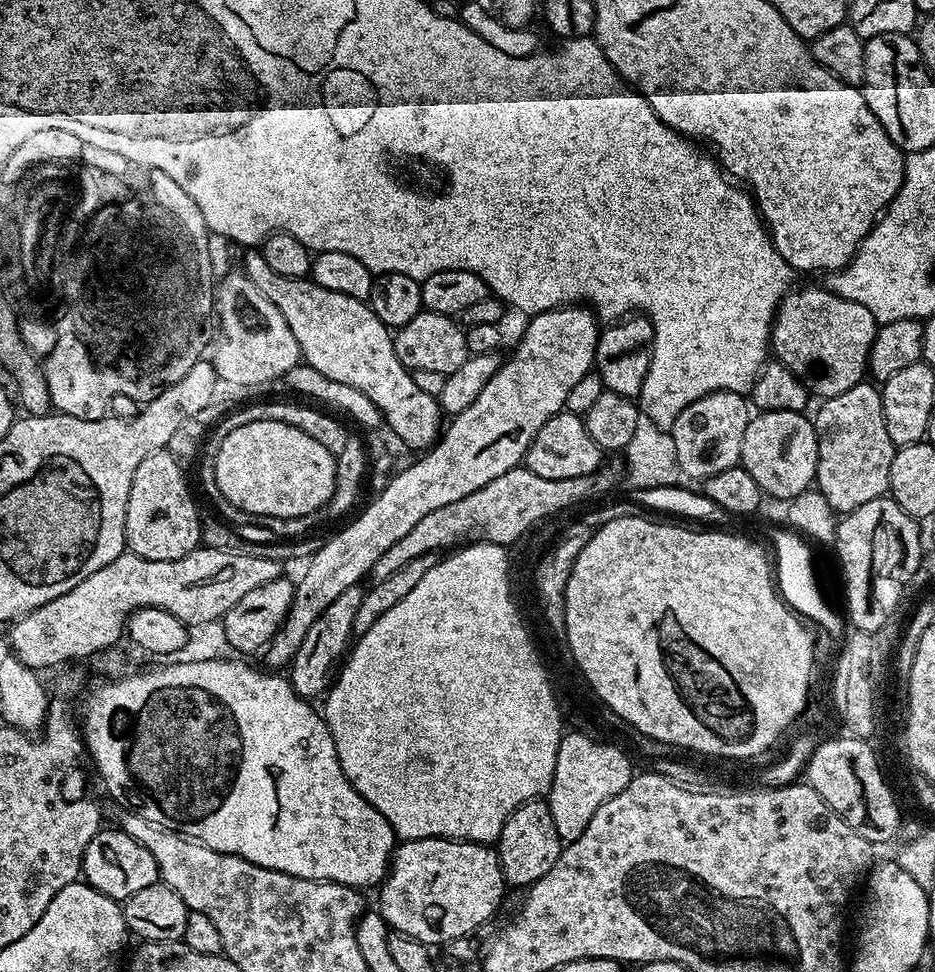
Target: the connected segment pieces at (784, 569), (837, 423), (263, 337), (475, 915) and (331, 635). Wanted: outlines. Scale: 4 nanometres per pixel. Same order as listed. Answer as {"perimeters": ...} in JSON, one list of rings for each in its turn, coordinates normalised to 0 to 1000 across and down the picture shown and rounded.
{"perimeters":[[[[826,541],[821,545],[821,553],[828,562],[828,595],[831,608],[839,618],[852,633],[875,642],[886,653],[898,657],[904,653],[905,640],[902,633],[881,615],[876,603],[871,580],[868,578],[867,561],[848,544]]],[[[928,394],[916,395],[909,401],[905,401],[905,405],[884,408],[878,415],[881,417],[874,422],[873,428],[871,427],[875,451],[875,479],[871,498],[876,509],[881,510],[883,516],[888,516],[895,529],[909,528],[918,521],[926,521],[926,516],[950,506],[952,475],[956,475],[959,458],[954,457],[948,447],[948,434],[941,413],[942,400],[936,394]]],[[[252,278],[236,292],[234,289],[229,300],[229,325],[232,330],[235,328],[235,342],[240,345],[240,351],[232,356],[231,363],[228,364],[226,378],[239,394],[241,391],[252,399],[287,395],[290,391],[298,392],[314,376],[322,373],[321,357],[319,348],[314,348],[314,340],[306,335],[306,327],[302,327],[297,315],[286,309],[280,298],[276,298],[276,294],[272,294],[272,290],[267,290],[260,279]]],[[[451,862],[428,864],[419,874],[415,900],[406,906],[406,943],[415,950],[420,960],[437,963],[459,973],[478,973],[483,967],[504,964],[508,955],[513,955],[535,934],[541,910],[535,894],[535,882],[529,871],[520,868],[504,868],[501,864],[474,864]]],[[[385,601],[374,603],[374,607],[366,607],[366,611],[361,611],[361,615],[353,619],[353,623],[349,623],[347,631],[336,640],[336,644],[327,648],[327,656],[323,656],[323,665],[319,665],[319,673],[314,673],[310,684],[312,709],[321,716],[342,718],[350,713],[366,676],[373,670],[374,659],[378,657],[379,632],[383,632],[383,623],[389,611],[390,606]]]]}

